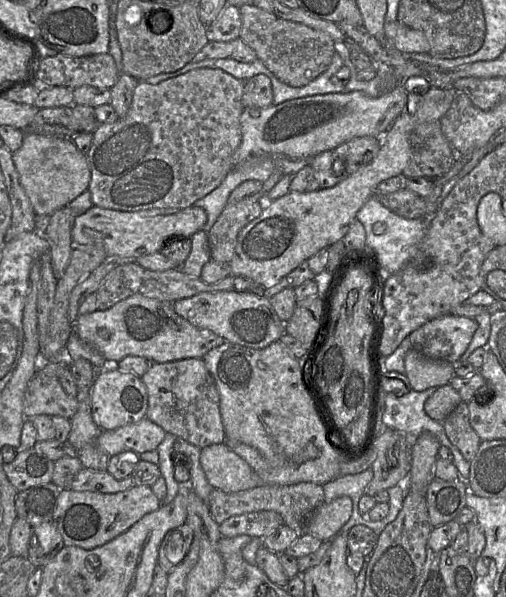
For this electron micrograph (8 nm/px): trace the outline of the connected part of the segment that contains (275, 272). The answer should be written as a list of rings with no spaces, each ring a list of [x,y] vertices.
[[[417,76],[407,77],[404,82],[401,78],[400,84],[409,94],[407,105],[391,127],[379,137],[380,148],[376,157],[365,167],[361,167],[331,188],[305,193],[290,191],[276,200],[267,202],[261,214],[240,230],[234,255],[228,263],[230,275],[248,278],[265,288],[276,285],[283,277],[318,251],[328,249],[342,239],[356,219],[357,212],[375,194],[376,186],[384,180],[402,174],[410,159],[409,136],[413,128],[423,122],[439,121],[449,110],[457,92],[453,89],[443,90],[432,87],[424,77]]]

